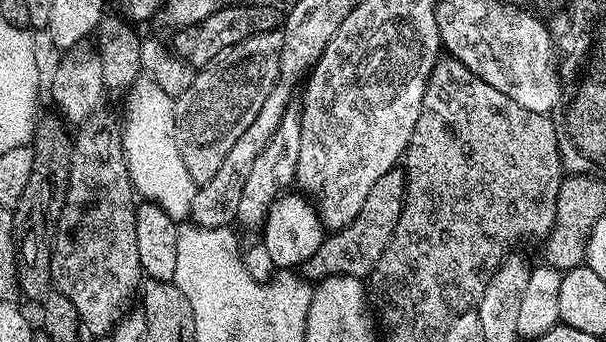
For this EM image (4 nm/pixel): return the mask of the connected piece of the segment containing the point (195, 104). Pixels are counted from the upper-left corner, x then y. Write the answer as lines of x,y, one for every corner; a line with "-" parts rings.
281,29
252,36
201,67
184,94
174,99
176,148
180,148
184,168
188,168
188,176
192,176
194,183
201,184
216,176
220,164
224,164
224,156
232,152
232,144
244,136
248,124
264,108
268,92
278,82
283,48

